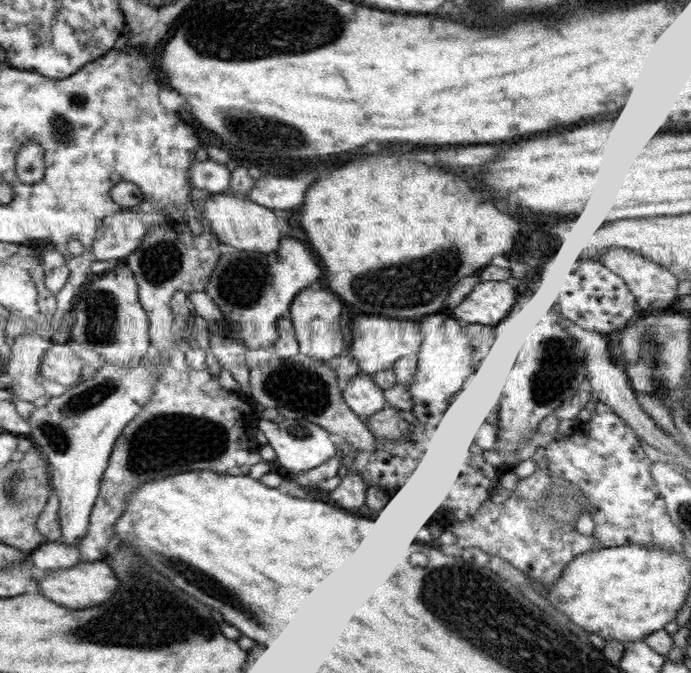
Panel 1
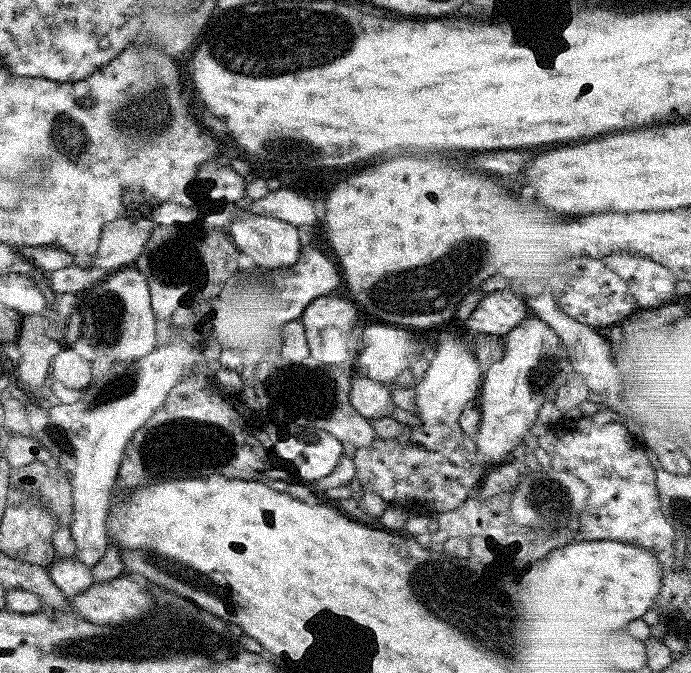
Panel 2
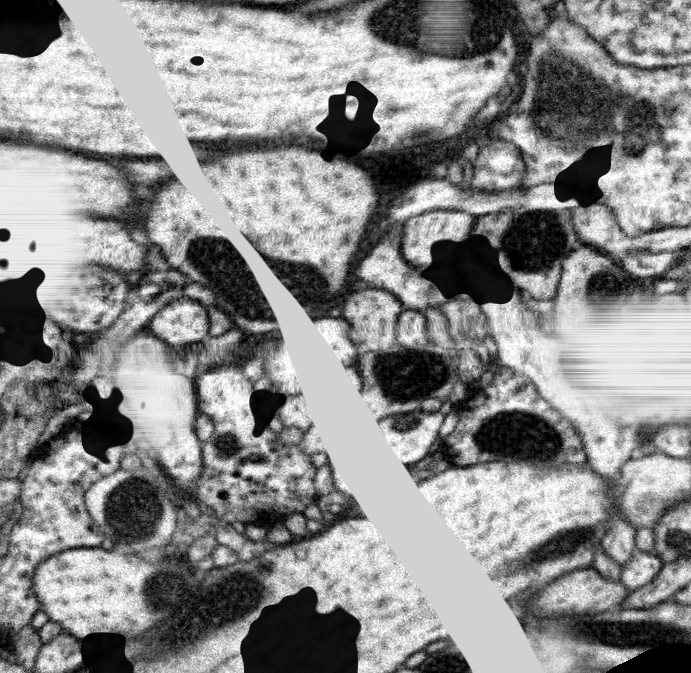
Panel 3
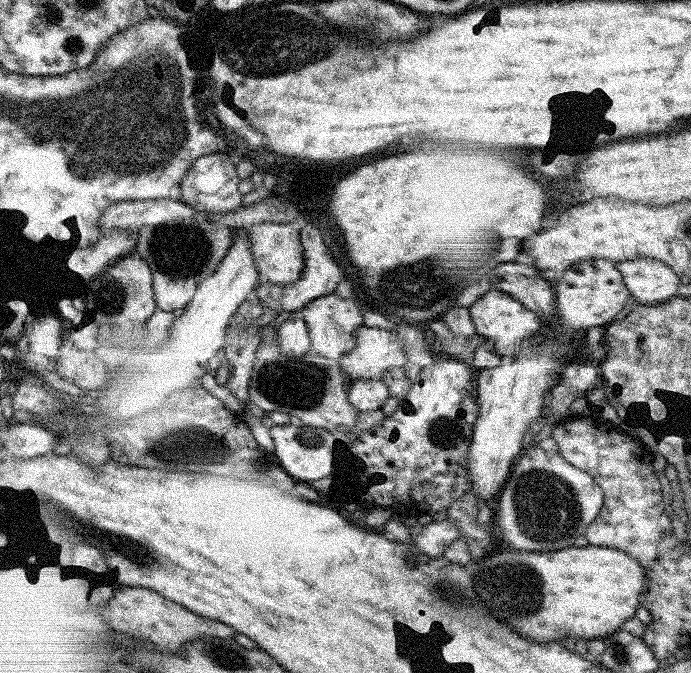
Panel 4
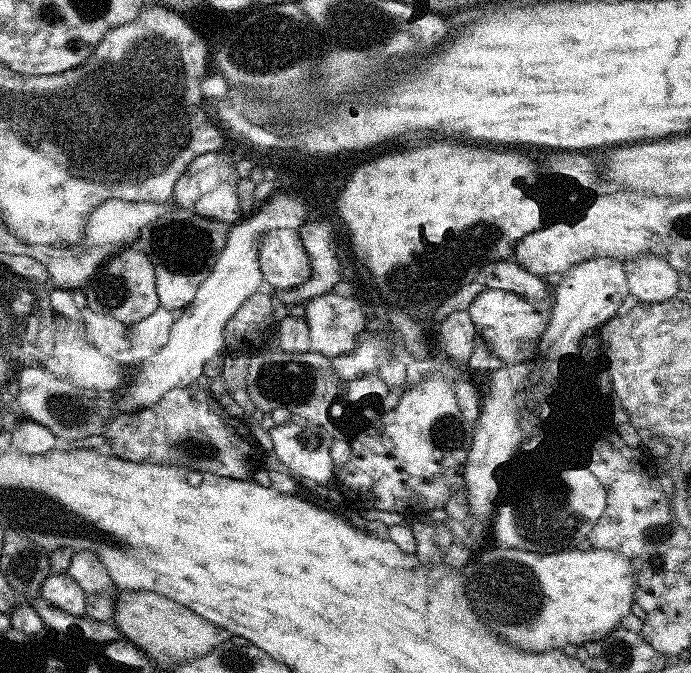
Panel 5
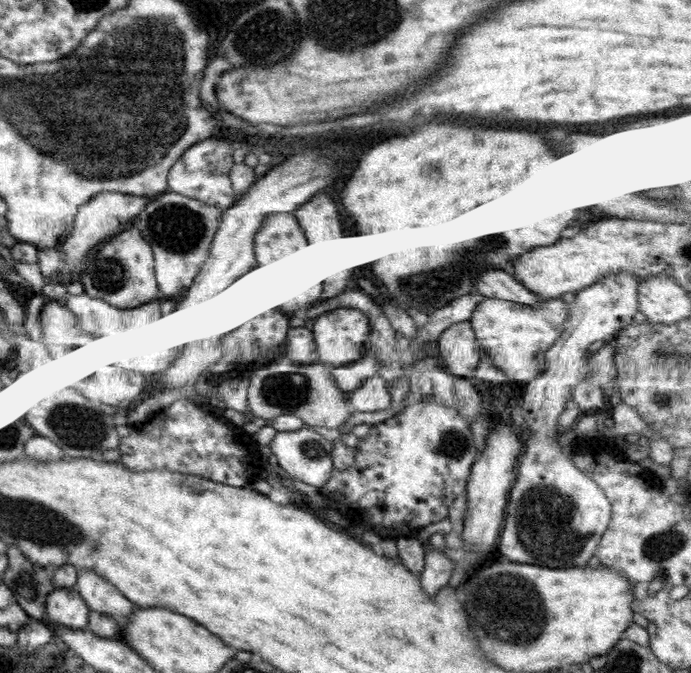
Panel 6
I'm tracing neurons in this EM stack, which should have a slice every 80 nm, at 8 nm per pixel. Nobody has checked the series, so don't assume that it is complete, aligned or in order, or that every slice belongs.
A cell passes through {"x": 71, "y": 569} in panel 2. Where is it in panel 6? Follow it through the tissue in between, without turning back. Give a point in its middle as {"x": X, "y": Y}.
{"x": 65, "y": 607}

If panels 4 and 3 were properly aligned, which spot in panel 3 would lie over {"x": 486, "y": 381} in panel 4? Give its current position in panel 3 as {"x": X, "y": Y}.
{"x": 188, "y": 392}

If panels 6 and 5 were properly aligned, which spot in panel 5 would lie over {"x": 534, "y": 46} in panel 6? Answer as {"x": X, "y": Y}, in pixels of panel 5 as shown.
{"x": 542, "y": 68}

